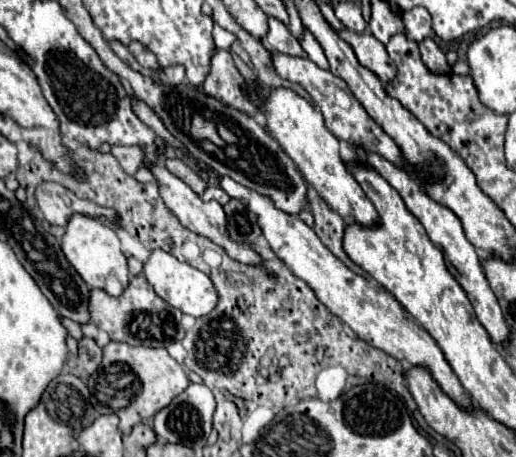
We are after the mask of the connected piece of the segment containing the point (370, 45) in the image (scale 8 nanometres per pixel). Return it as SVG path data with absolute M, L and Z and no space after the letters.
M347 29L339 31L339 35L353 47L359 63L371 69L383 81L383 85L395 79L395 63L391 63L391 57L387 55L387 49L383 43L379 43L379 39L375 39L371 33L359 35Z

